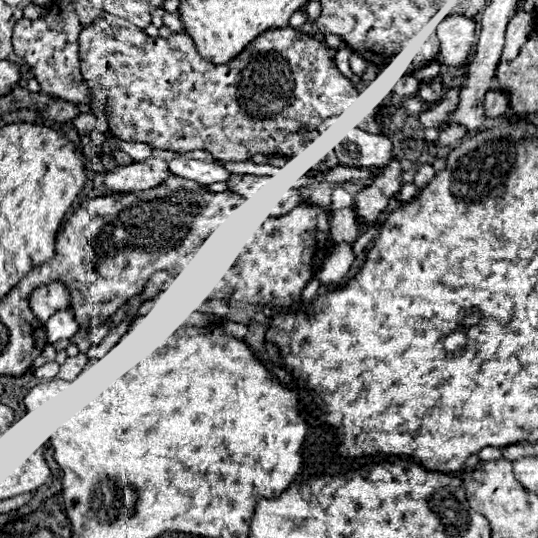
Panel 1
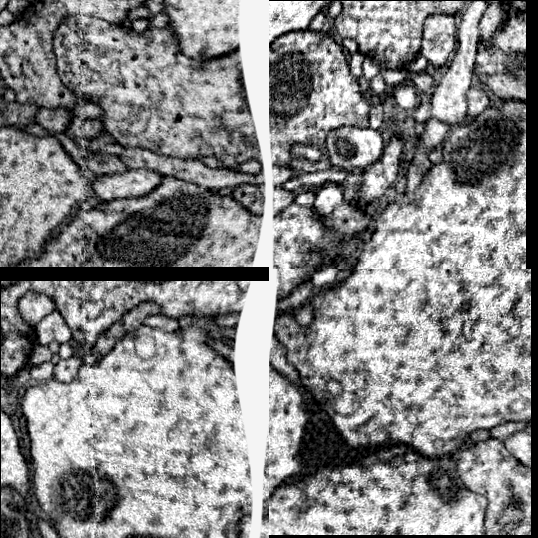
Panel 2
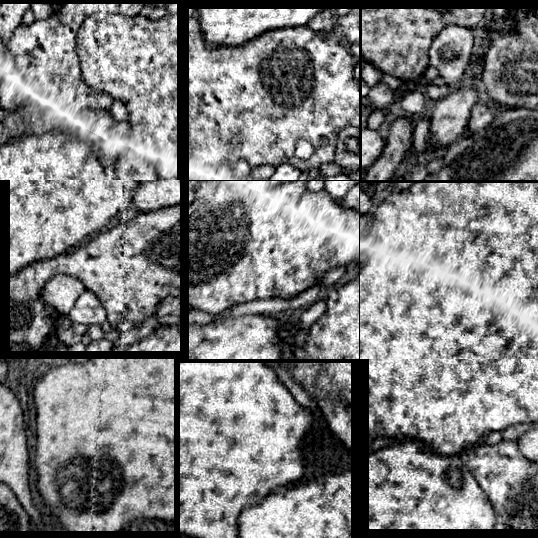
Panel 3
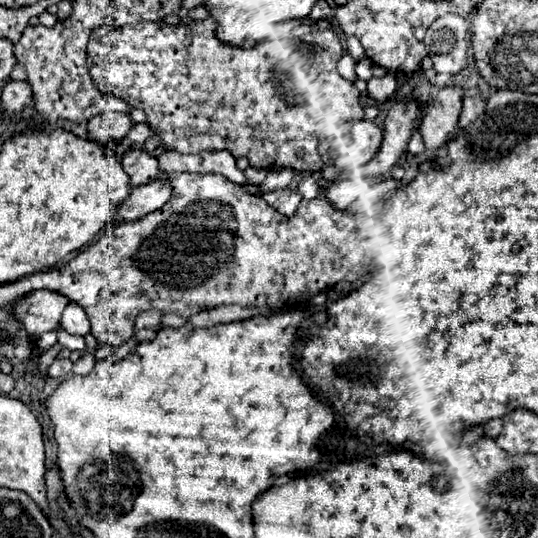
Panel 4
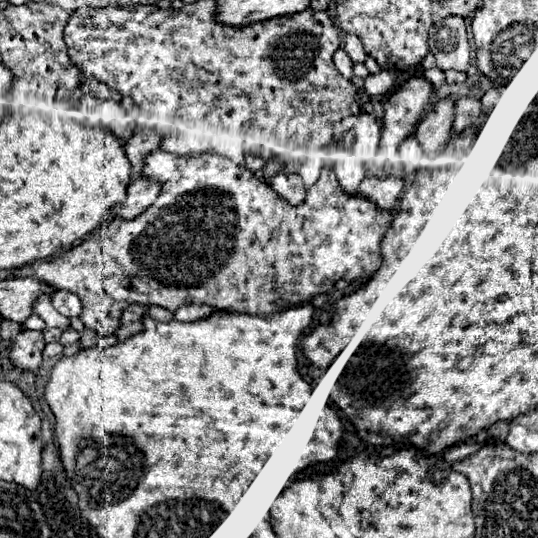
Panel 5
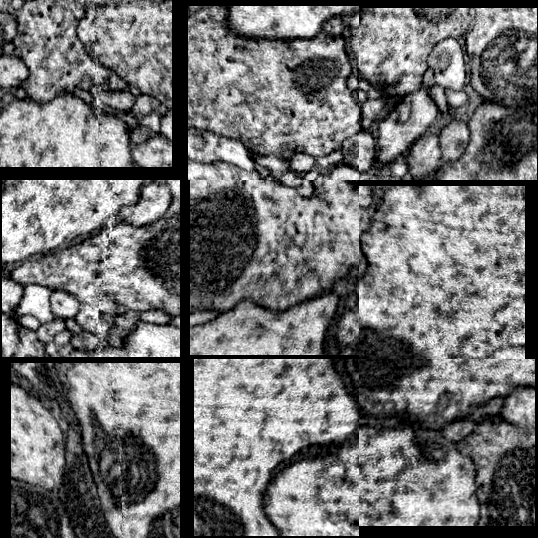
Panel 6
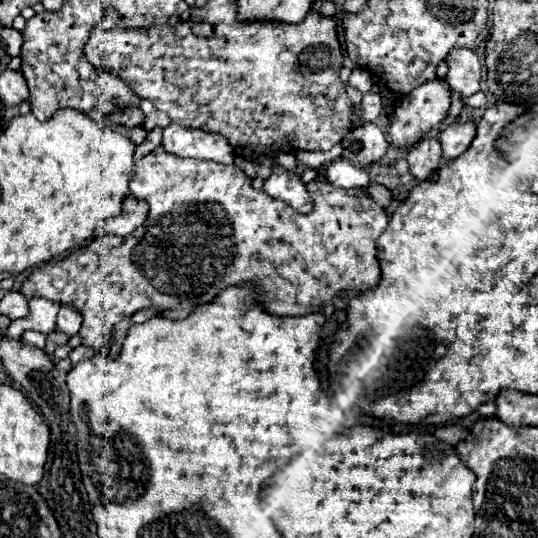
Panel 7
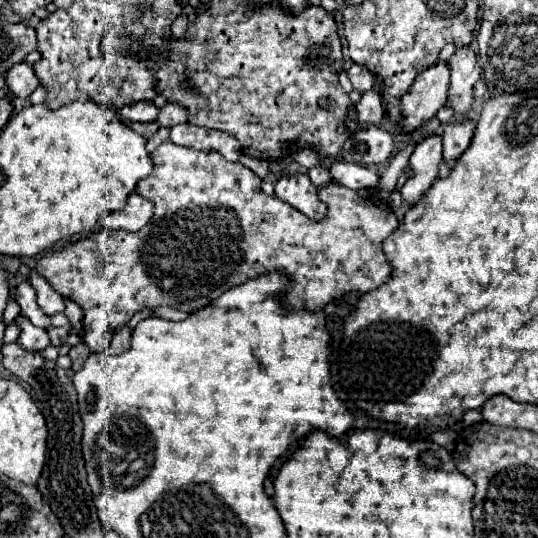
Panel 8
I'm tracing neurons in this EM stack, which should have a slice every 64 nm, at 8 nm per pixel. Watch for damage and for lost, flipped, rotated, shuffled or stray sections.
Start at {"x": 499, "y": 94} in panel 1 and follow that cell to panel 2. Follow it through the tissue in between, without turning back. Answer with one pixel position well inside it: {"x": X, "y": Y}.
{"x": 478, "y": 98}

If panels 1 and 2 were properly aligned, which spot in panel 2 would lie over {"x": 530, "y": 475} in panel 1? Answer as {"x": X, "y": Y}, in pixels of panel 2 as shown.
{"x": 526, "y": 455}

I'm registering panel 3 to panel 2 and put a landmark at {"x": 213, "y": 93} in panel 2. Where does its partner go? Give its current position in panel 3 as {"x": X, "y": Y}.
{"x": 229, "y": 90}

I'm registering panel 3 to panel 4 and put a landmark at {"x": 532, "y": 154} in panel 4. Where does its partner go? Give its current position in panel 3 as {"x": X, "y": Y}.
{"x": 533, "y": 168}

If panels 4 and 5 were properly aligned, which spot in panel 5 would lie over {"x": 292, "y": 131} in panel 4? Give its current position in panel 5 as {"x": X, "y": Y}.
{"x": 284, "y": 115}

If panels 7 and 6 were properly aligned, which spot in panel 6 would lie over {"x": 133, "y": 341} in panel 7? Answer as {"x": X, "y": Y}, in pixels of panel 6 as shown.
{"x": 130, "y": 339}

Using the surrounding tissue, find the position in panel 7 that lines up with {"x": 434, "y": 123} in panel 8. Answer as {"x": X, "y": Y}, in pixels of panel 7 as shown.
{"x": 432, "y": 128}

